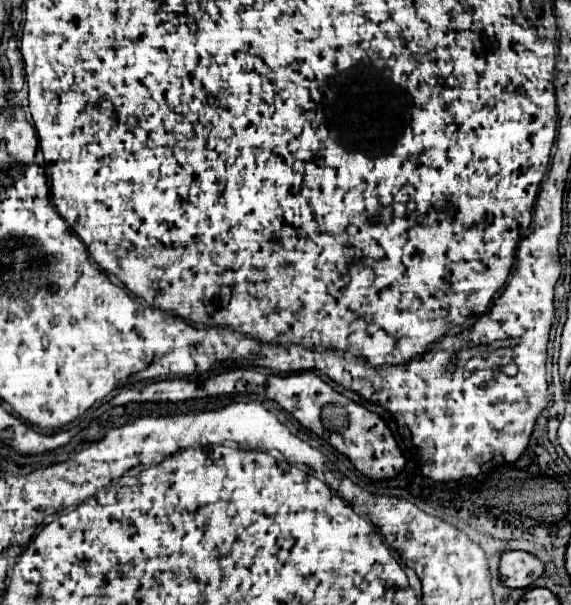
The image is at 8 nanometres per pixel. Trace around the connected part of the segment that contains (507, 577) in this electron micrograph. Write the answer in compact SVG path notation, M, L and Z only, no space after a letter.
M505 551L499 561L499 579L505 587L525 589L543 575L543 563L525 551Z

